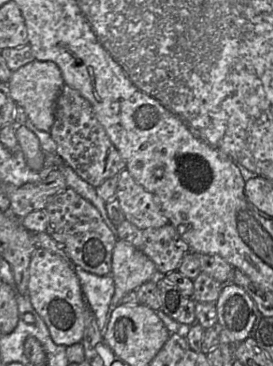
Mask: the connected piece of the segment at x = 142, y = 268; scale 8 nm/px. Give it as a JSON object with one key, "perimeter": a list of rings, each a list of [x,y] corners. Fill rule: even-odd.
{"perimeter":[[[117,239],[112,252],[111,273],[114,280],[114,294],[106,316],[106,325],[111,312],[121,303],[130,291],[137,290],[142,284],[158,277],[154,262],[132,244]]]}

